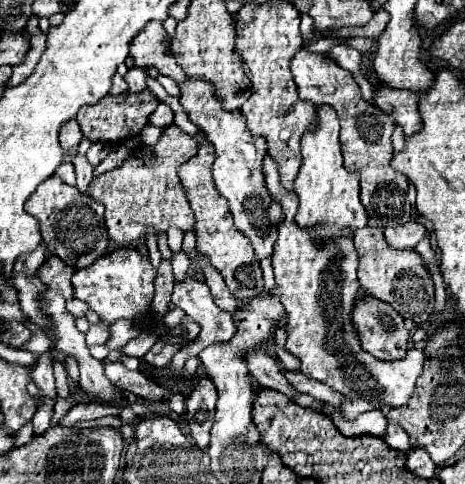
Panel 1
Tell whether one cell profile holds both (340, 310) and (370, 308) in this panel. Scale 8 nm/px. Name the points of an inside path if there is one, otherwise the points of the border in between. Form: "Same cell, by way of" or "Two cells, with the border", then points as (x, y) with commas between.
Two cells, with the border (358, 297), (353, 304), (350, 321), (356, 330), (358, 342), (364, 351), (381, 360), (400, 360), (406, 356), (406, 353), (411, 348)

